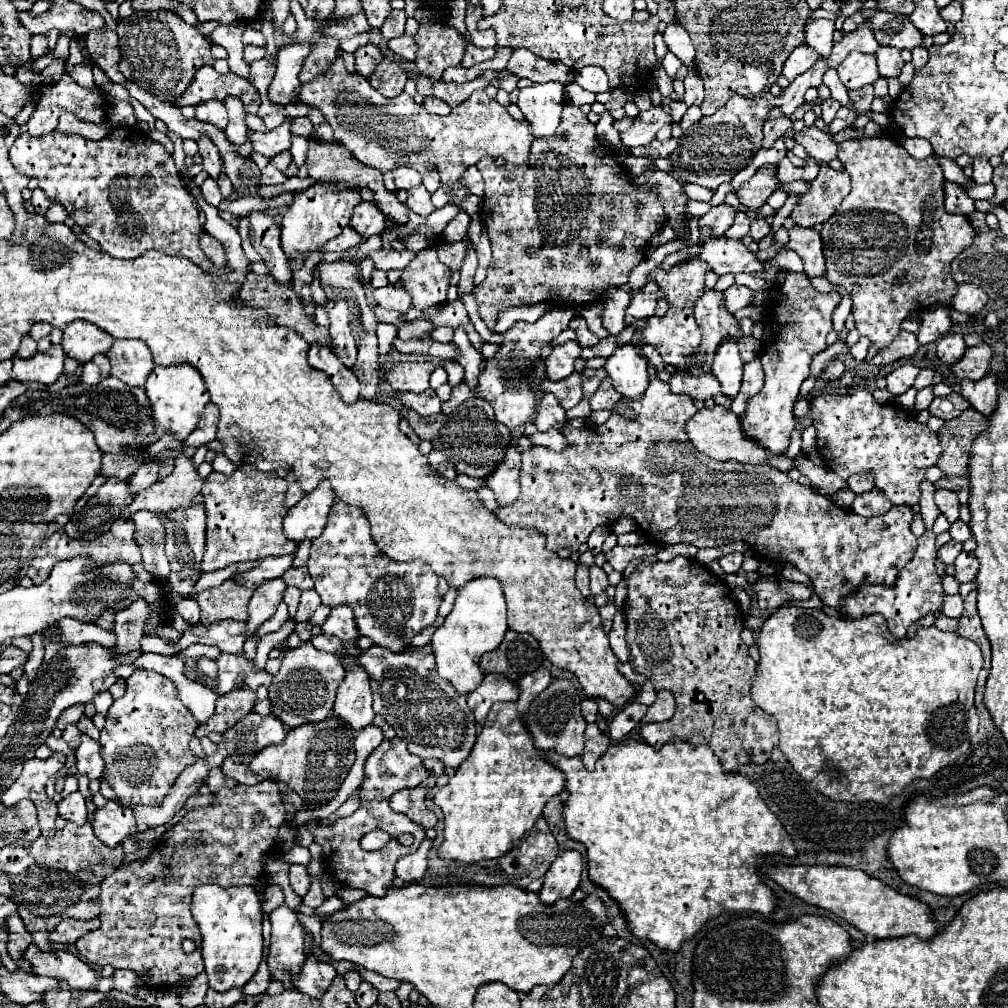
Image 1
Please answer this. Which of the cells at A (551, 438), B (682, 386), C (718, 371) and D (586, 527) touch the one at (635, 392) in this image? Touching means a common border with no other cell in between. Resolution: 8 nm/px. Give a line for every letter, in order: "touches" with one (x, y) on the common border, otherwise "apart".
A: apart
B: apart
C: apart
D: touches (639, 397)

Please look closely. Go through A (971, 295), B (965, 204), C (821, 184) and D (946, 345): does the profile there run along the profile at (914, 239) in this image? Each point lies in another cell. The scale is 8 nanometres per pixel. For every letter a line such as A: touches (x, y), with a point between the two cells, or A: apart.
A: touches (954, 296)
B: touches (944, 206)
C: touches (842, 198)
D: apart

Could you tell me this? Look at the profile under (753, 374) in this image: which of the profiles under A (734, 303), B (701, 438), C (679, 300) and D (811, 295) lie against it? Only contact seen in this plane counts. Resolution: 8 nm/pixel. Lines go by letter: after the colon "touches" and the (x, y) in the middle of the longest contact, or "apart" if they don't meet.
A: apart
B: touches (734, 412)
C: apart
D: touches (761, 387)

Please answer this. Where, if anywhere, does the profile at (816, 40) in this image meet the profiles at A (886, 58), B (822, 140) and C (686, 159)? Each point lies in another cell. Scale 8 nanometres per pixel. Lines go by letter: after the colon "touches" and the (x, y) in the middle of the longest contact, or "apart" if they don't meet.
A: apart
B: apart
C: touches (829, 53)

